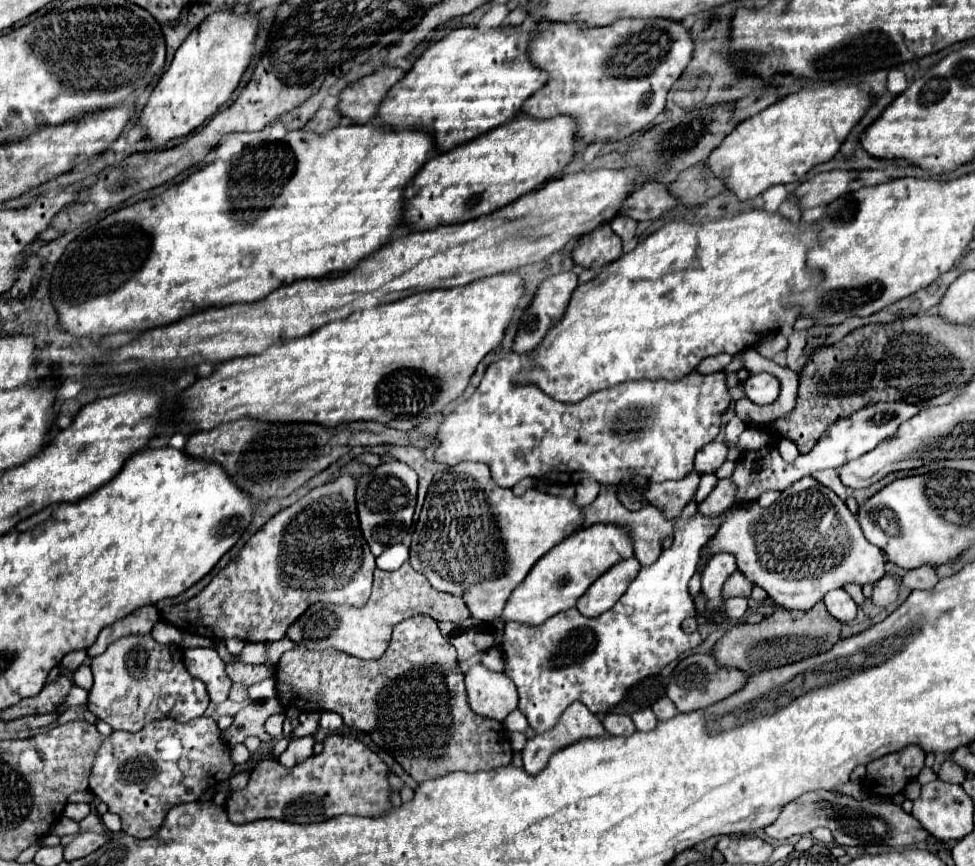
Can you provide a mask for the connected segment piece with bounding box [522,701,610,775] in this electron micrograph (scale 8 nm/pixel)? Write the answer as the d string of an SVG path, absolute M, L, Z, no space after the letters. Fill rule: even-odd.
M572 703L564 715L560 717L558 725L546 733L540 733L532 739L528 739L522 759L524 759L524 769L530 775L536 775L548 765L550 755L556 751L578 743L582 739L592 739L592 737L610 737L604 731L602 721L590 713L590 709L582 703Z

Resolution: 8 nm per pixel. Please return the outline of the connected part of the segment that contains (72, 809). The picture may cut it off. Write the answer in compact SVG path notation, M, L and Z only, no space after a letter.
M68 803L66 809L64 809L64 815L74 819L74 821L82 821L88 813L90 813L90 805L88 803Z

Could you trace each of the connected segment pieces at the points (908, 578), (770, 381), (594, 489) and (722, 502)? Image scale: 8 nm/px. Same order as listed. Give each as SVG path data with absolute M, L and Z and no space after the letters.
M928 565L912 569L902 577L902 585L910 589L932 589L936 583L938 583L938 575L934 573L934 567Z
M756 373L756 375L750 375L746 379L744 391L752 403L768 405L768 403L774 403L778 399L780 381L770 373Z
M584 479L580 485L576 485L576 497L574 497L574 501L578 501L578 505L586 507L586 505L590 505L596 499L598 491L600 491L600 485L596 481Z
M722 479L718 481L718 485L712 489L712 493L698 505L698 511L704 515L720 515L722 511L728 509L728 505L732 505L734 501L734 485L730 479Z

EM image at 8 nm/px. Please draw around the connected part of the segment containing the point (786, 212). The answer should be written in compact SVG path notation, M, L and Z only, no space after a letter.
M790 195L782 205L779 207L778 212L785 218L789 219L792 223L799 222L801 218L801 211L798 207L798 202L793 195Z

